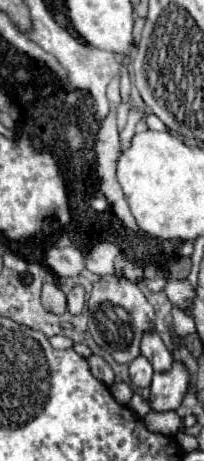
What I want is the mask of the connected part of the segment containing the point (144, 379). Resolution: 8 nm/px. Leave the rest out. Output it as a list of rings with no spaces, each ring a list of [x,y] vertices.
[[[139,356],[129,364],[129,374],[131,374],[131,382],[137,388],[147,388],[153,378],[153,368],[145,356]]]

